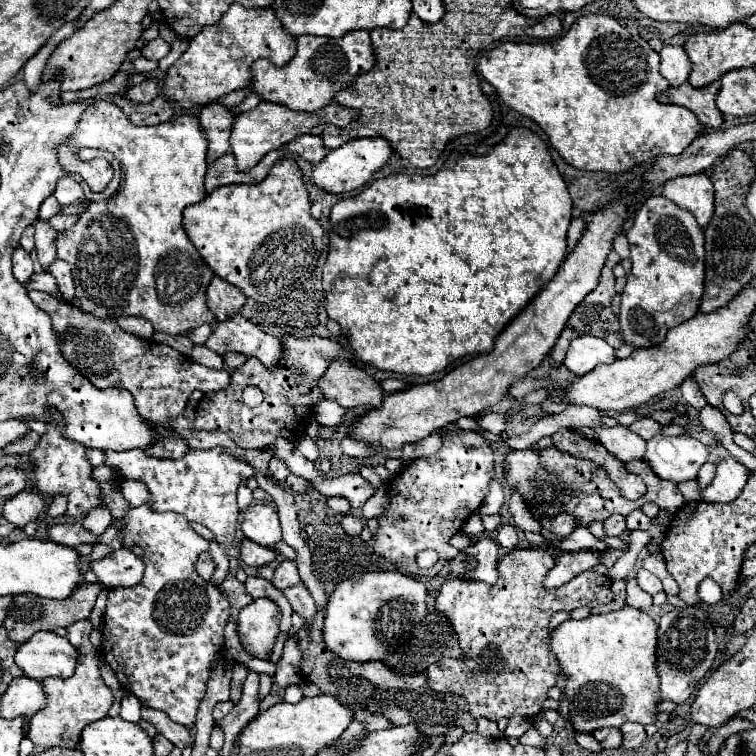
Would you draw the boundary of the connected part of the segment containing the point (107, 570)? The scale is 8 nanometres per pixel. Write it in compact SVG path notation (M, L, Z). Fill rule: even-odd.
M122 547L114 551L110 557L94 561L90 569L98 575L98 581L112 589L112 587L134 587L142 581L144 575L144 561L134 555L130 549Z

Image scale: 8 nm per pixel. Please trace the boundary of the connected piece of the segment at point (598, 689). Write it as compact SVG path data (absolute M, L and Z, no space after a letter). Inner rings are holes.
M624 607L620 611L590 615L582 621L564 621L550 639L550 649L554 651L560 667L566 675L566 689L570 705L570 723L576 733L590 733L598 727L622 727L626 721L634 723L656 723L660 697L660 675L656 669L656 645L658 645L658 625L644 611Z

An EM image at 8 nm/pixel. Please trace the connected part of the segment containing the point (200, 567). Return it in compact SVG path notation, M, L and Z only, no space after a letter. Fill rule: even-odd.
M210 553L200 555L200 559L198 559L198 563L196 563L196 571L198 571L198 575L200 575L204 581L210 581L210 579L212 579L214 569L216 569L216 565L214 565L214 561L212 561L212 555L210 555Z

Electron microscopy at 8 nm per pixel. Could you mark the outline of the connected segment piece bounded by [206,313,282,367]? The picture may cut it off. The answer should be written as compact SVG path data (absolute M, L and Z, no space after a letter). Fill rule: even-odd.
M240 313L226 321L218 321L212 327L206 347L218 355L236 351L244 353L246 357L258 357L266 367L276 367L282 355L281 341L254 327Z

